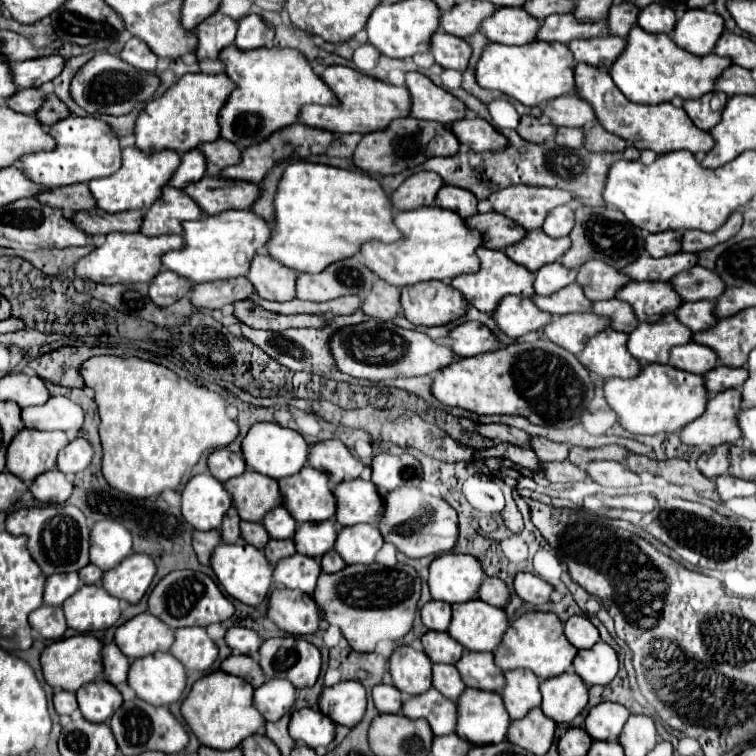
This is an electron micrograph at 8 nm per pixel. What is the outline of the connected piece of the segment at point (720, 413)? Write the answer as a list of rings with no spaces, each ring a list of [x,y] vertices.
[[[730,388],[718,392],[706,404],[706,412],[694,422],[686,424],[678,434],[686,446],[720,446],[724,442],[734,442],[740,438],[740,428],[736,424],[736,412],[740,404],[740,388]]]

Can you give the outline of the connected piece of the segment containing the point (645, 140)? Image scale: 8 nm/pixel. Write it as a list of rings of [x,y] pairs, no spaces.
[[[576,64],[574,78],[576,78],[576,96],[586,100],[592,106],[600,126],[606,128],[608,132],[628,140],[638,150],[648,148],[648,150],[654,150],[656,154],[666,154],[672,150],[688,150],[688,152],[700,156],[700,154],[706,154],[714,146],[712,136],[708,132],[696,128],[692,124],[692,120],[688,118],[688,114],[670,102],[662,102],[656,106],[634,104],[616,88],[616,84],[608,72],[602,72],[588,64]]]

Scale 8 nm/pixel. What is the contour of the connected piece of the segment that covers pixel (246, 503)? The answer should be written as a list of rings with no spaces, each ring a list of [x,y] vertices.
[[[246,470],[244,476],[224,482],[224,488],[230,492],[238,514],[248,522],[262,522],[266,512],[282,506],[282,494],[276,480]]]

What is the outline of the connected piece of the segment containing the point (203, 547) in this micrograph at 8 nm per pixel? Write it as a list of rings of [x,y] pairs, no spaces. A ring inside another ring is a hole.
[[[208,530],[208,532],[194,532],[194,538],[192,538],[192,546],[198,554],[198,560],[204,564],[204,566],[210,566],[210,558],[212,558],[212,552],[214,548],[222,542],[222,536],[220,536],[220,530]]]

